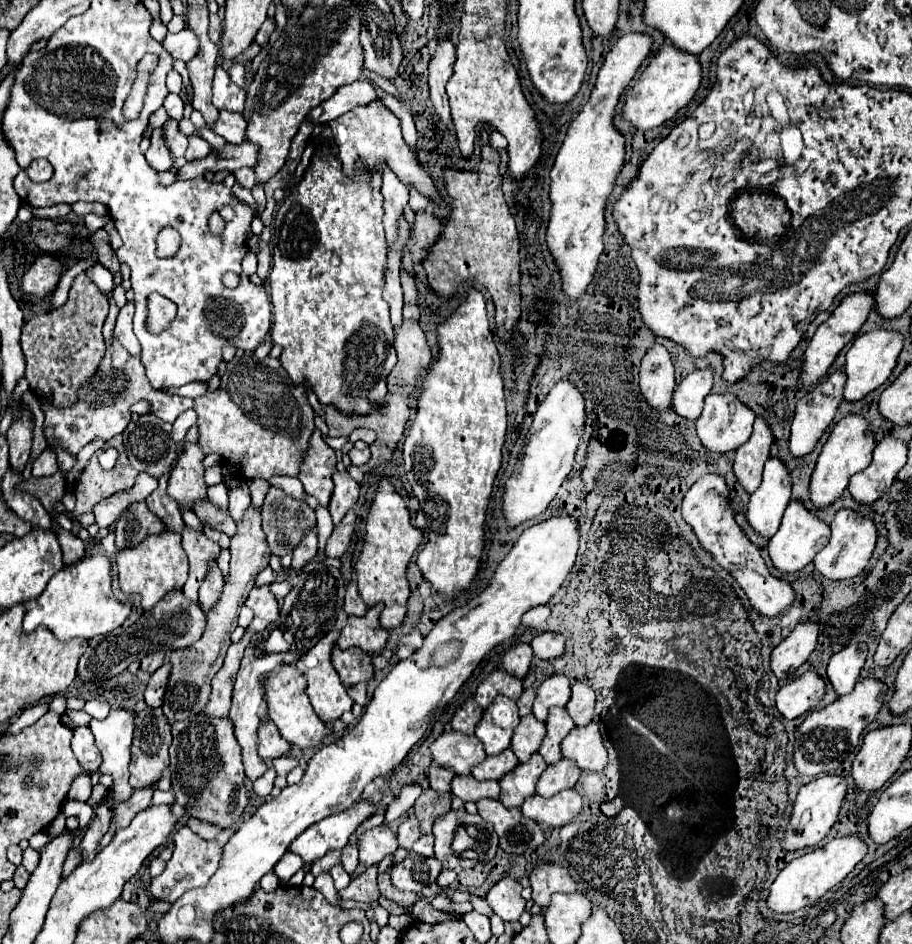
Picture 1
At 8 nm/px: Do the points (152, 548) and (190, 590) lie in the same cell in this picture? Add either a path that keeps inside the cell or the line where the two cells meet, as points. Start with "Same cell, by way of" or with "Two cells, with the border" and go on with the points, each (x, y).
Two cells, with the border (182, 534), (182, 546), (189, 560), (189, 578), (187, 579), (187, 582), (185, 583), (185, 586), (183, 587), (182, 591)

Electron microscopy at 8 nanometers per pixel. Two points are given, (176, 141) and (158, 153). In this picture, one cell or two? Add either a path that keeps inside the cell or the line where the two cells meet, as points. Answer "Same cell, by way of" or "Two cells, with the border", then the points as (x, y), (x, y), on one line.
Two cells, with the border (165, 128), (164, 140), (167, 142), (167, 147), (170, 149), (172, 158), (174, 158)

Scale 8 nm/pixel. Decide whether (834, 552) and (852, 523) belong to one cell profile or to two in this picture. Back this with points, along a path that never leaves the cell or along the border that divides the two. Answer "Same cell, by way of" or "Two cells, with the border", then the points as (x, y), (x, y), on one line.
Same cell, by way of (838, 536)

